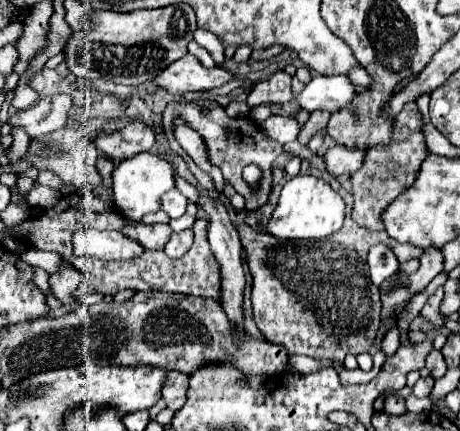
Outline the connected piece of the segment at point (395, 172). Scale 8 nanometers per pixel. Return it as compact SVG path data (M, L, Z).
M408 102L408 106L404 106L404 110L396 116L390 144L368 150L364 166L356 174L352 174L352 194L354 194L352 218L360 226L368 230L384 230L380 222L380 212L414 182L416 170L428 156L428 146L422 128L424 128L424 120L418 106L414 102Z

